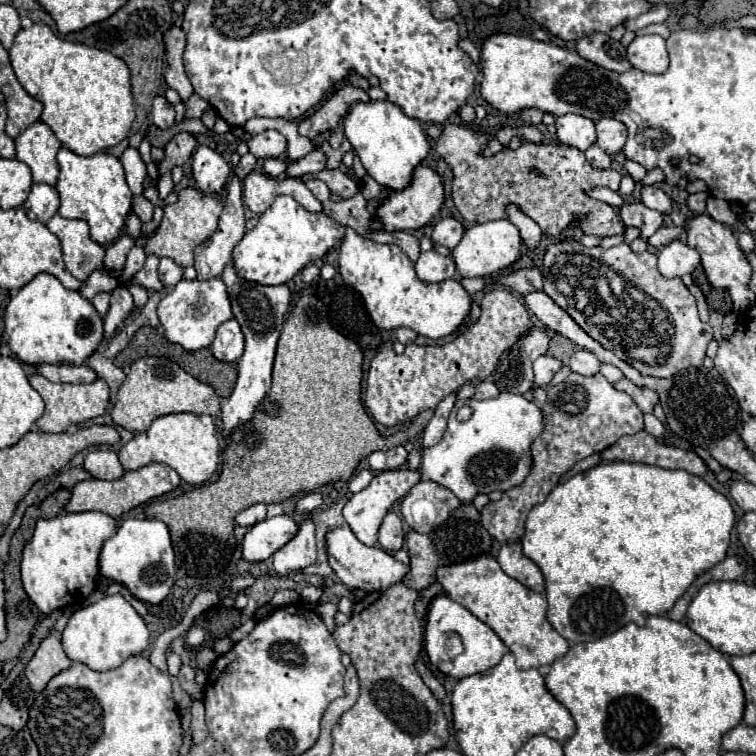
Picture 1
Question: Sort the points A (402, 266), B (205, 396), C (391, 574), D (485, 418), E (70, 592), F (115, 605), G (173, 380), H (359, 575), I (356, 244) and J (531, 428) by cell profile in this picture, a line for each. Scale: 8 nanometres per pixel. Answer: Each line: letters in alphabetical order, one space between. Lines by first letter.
A I
B G
C H
D J
E
F

